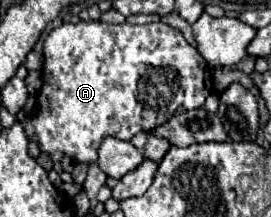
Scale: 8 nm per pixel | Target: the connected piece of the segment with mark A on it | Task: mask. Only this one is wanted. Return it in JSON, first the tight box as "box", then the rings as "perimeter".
{"box":[21,20,213,166],"perimeter":[[[81,20],[79,24],[63,24],[53,28],[43,44],[43,88],[37,96],[37,112],[25,116],[21,126],[39,150],[49,154],[55,162],[65,156],[89,166],[97,162],[97,150],[109,136],[131,140],[137,132],[153,132],[157,126],[171,120],[171,116],[201,108],[205,98],[213,92],[209,68],[203,56],[187,44],[177,28],[163,22],[155,24],[109,24],[103,20]]]}

